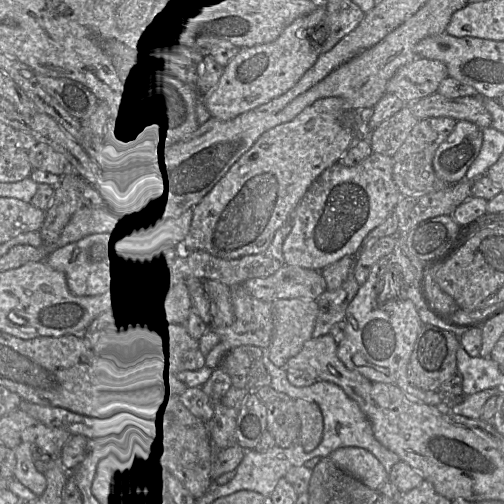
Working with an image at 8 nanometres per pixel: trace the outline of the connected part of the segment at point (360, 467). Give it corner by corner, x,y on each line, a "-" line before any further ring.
338,448
329,455
329,458
338,467
375,491
379,491
380,487
389,480
389,473
383,465
364,448

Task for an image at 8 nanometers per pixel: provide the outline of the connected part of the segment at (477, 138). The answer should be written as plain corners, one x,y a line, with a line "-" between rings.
460,120
453,131
437,148
433,157
433,168
438,178
448,184
455,184
465,179
466,173
477,158
483,142
483,132
476,124

